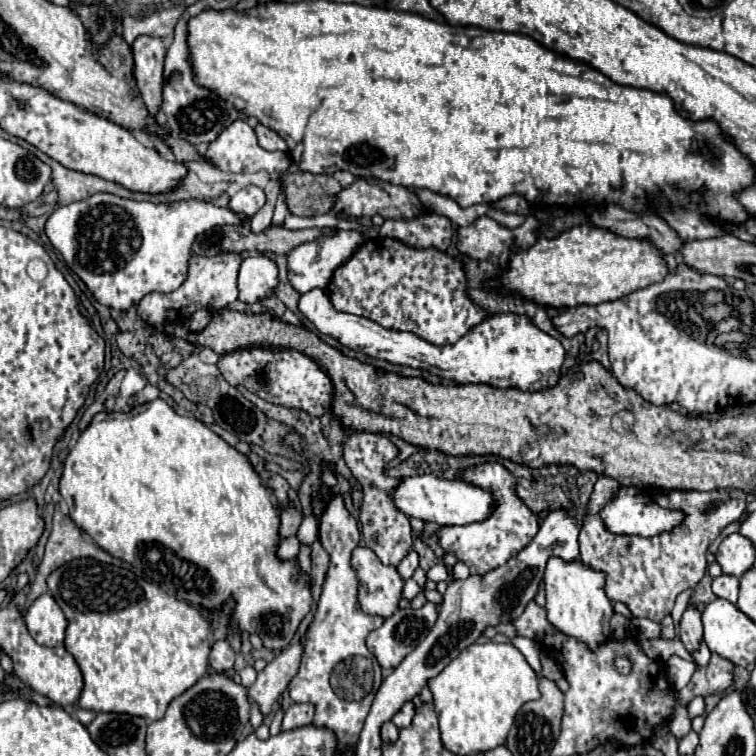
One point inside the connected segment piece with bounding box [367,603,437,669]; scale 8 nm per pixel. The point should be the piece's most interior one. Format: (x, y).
(399, 635)

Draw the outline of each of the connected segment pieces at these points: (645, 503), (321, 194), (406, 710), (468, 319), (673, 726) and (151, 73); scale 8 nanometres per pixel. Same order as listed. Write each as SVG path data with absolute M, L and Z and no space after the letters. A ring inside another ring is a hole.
M621 485L617 493L605 503L599 511L607 531L613 535L637 535L637 537L657 537L661 533L669 533L685 521L685 513L681 509L667 509L653 501L643 489L635 485Z
M301 171L281 175L279 183L285 191L287 209L301 217L327 213L343 189L341 183L331 175L311 175Z
M409 701L409 703L405 703L405 705L401 707L401 711L393 717L393 723L395 723L399 729L409 727L409 723L413 721L413 715L415 715L415 705Z
M369 239L341 265L327 287L337 311L371 319L385 329L413 331L433 345L451 345L487 315L467 299L461 263L437 249L415 249L395 239Z
M679 705L679 707L673 711L671 721L669 721L669 729L671 729L671 733L673 733L675 737L679 737L679 739L691 729L691 721L689 721L687 709L685 709L683 705Z
M137 37L133 43L133 59L135 59L135 81L143 103L147 105L151 115L157 115L161 109L161 91L165 85L163 65L167 45L163 39L153 37Z

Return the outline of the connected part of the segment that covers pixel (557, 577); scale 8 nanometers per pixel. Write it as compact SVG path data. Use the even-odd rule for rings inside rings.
M553 557L547 563L547 571L545 571L547 619L557 631L577 641L583 641L591 651L595 651L597 647L601 647L601 643L607 641L609 619L613 617L613 605L607 599L603 585L605 585L605 575L585 567L581 561L565 563L563 559Z

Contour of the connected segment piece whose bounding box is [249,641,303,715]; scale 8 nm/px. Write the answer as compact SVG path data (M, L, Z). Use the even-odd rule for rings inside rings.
M301 641L295 645L289 645L285 651L281 651L267 667L257 673L257 681L251 685L249 695L259 703L263 715L267 715L273 707L273 703L279 699L279 695L287 689L293 675L297 675L297 667L301 665L303 647Z

